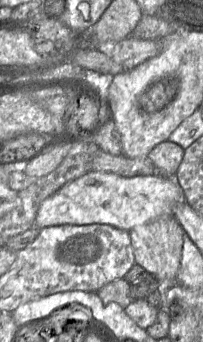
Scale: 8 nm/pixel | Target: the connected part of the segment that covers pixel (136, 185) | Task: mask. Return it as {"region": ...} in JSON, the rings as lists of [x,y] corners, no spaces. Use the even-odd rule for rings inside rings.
{"region":[[[91,170],[43,200],[36,211],[34,227],[41,230],[64,225],[107,224],[129,232],[157,217],[172,215],[174,206],[183,202],[186,202],[183,190],[174,176],[123,177]]]}

